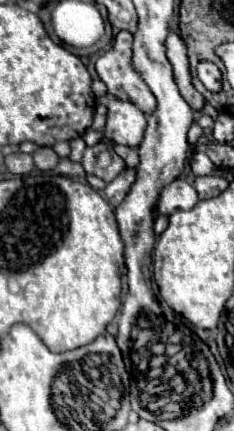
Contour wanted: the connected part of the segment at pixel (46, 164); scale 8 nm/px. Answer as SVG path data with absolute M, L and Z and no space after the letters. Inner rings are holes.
M43 146L43 148L37 148L37 150L33 152L33 160L35 160L35 166L37 166L39 170L47 172L47 170L53 170L53 168L57 166L59 156L55 154L55 150L53 150L53 148Z

